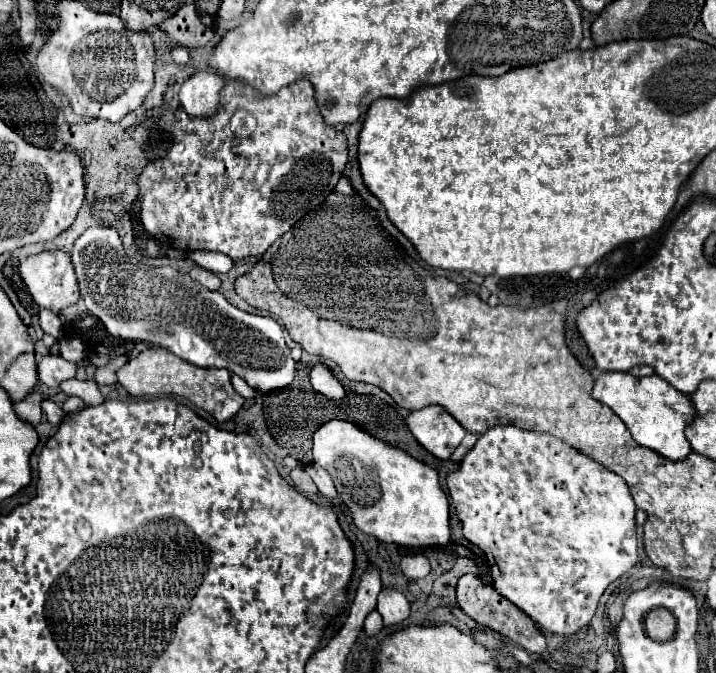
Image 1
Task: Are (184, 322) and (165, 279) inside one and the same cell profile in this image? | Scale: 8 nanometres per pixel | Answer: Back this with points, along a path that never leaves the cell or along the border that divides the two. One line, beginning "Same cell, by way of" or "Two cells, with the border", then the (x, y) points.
Same cell, by way of (177, 301)

